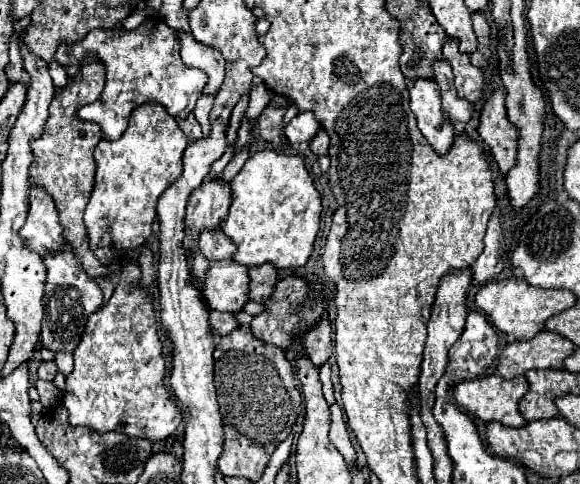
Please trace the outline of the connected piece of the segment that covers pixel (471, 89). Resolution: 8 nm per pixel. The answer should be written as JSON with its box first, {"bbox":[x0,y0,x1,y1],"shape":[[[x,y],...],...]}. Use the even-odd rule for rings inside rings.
{"bbox":[444,39,486,103],"shape":[[[450,39],[444,45],[444,57],[448,59],[448,63],[454,69],[454,83],[456,83],[460,97],[470,103],[480,101],[484,95],[484,85],[486,85],[484,73],[470,63],[468,55],[458,51],[456,39]]]}

